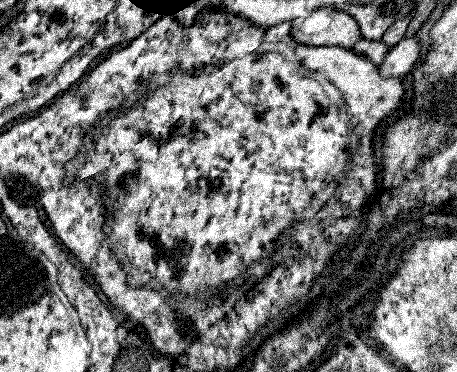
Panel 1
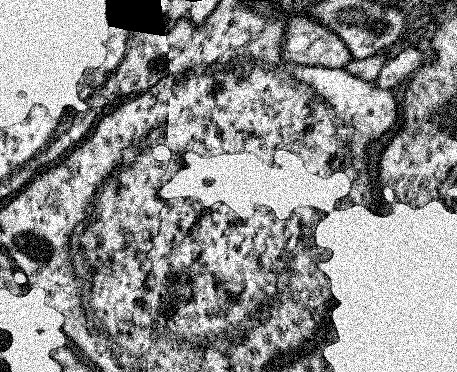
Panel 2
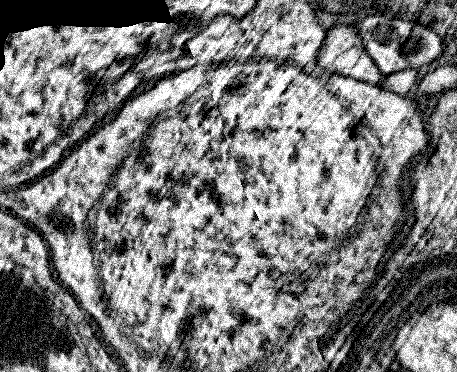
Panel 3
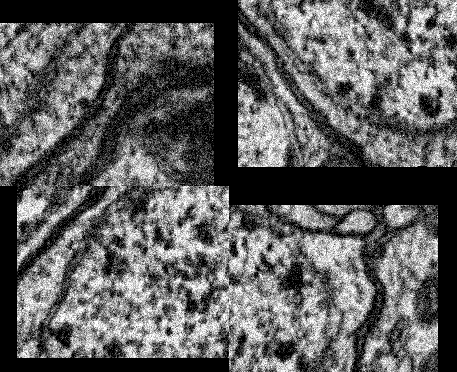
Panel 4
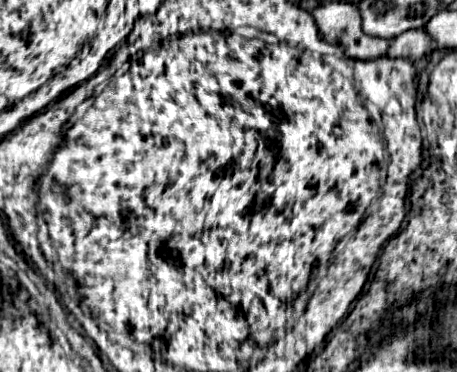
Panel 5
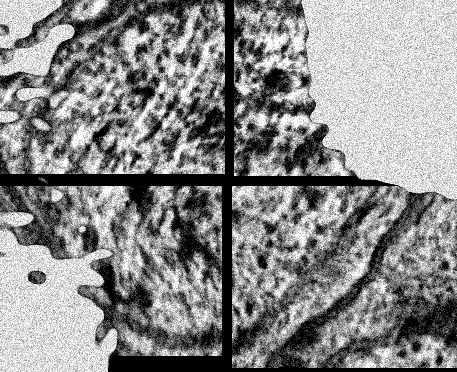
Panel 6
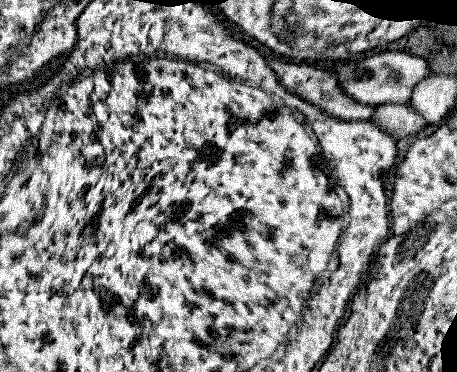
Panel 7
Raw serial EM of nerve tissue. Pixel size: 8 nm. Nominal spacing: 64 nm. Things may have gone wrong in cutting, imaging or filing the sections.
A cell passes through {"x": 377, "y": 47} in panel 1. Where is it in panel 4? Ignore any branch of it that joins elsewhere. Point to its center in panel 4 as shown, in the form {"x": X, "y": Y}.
{"x": 361, "y": 223}

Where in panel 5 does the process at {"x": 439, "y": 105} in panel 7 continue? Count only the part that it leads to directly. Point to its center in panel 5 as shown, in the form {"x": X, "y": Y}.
{"x": 449, "y": 28}

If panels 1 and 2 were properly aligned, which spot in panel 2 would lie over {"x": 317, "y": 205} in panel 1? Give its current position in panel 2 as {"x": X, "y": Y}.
{"x": 308, "y": 229}

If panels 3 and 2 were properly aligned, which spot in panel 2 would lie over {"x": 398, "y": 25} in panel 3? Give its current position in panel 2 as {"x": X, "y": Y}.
{"x": 371, "y": 9}

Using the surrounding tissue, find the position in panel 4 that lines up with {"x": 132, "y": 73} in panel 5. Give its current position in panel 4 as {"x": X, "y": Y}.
{"x": 118, "y": 211}

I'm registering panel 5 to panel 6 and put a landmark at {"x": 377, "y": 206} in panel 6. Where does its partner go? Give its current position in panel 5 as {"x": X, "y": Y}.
{"x": 380, "y": 218}

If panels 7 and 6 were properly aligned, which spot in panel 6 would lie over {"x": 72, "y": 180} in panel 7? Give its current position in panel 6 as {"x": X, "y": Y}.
{"x": 116, "y": 103}

